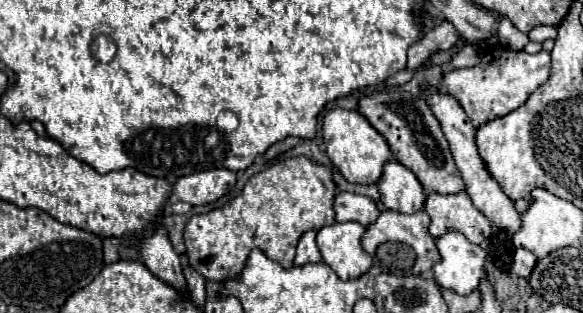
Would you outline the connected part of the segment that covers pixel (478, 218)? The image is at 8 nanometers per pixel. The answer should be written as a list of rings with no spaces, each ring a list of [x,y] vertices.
[[[464,191],[456,195],[428,193],[424,211],[432,219],[428,231],[434,239],[444,235],[444,231],[460,231],[470,243],[476,245],[486,243],[492,237],[490,221],[472,205]]]

